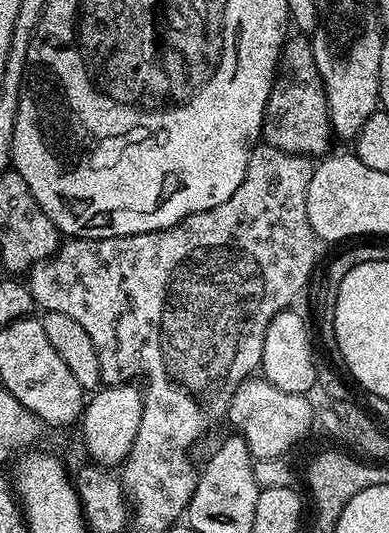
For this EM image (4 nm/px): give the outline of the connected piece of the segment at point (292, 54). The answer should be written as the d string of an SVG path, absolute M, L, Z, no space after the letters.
M303 34L293 36L284 39L283 48L279 52L279 66L275 69L275 81L263 115L261 140L289 154L319 158L330 149L327 147L333 141L327 95L317 70L317 62L313 62L310 39Z

